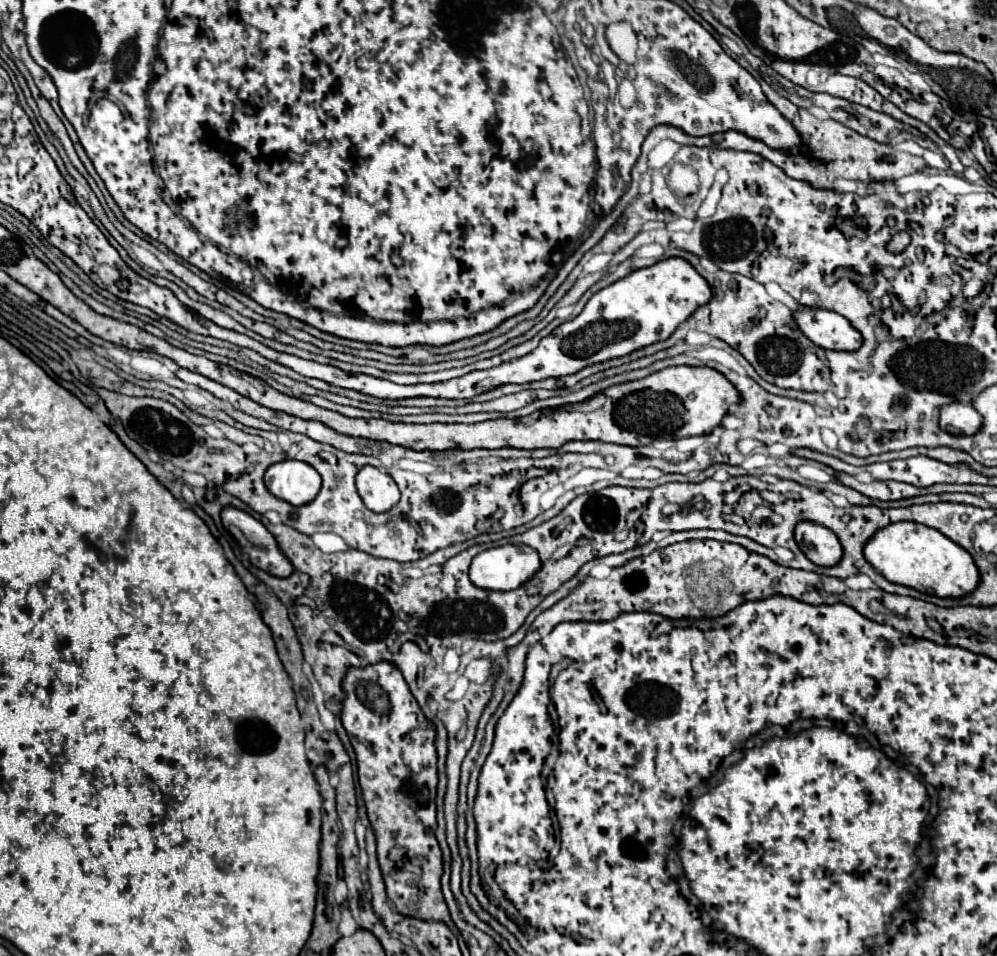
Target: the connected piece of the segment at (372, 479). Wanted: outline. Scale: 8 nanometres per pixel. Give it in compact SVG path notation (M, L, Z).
M367 465L357 473L355 479L359 497L363 499L367 509L375 513L385 513L399 503L399 489L385 471Z

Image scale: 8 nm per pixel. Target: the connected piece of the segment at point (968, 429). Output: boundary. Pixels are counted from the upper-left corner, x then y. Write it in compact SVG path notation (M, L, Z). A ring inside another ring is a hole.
M949 403L939 411L939 427L951 435L975 435L981 423L981 415L967 403Z

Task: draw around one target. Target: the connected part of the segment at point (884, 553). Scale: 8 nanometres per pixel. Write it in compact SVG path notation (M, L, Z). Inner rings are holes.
M897 521L879 529L863 545L865 559L891 583L913 587L937 597L963 597L979 585L979 571L971 555L941 531L913 521Z

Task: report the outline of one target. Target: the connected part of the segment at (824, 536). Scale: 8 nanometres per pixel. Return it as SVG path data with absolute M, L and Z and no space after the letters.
M799 521L795 525L795 541L807 559L811 559L815 565L833 567L843 555L843 547L837 535L813 521Z

